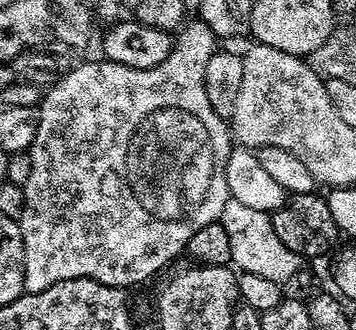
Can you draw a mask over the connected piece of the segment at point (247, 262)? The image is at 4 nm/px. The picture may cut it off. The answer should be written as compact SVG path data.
M231 200L223 208L219 221L223 232L227 232L227 241L231 243L231 263L241 274L263 276L282 284L294 281L296 273L303 267L303 259L279 240L269 214Z

